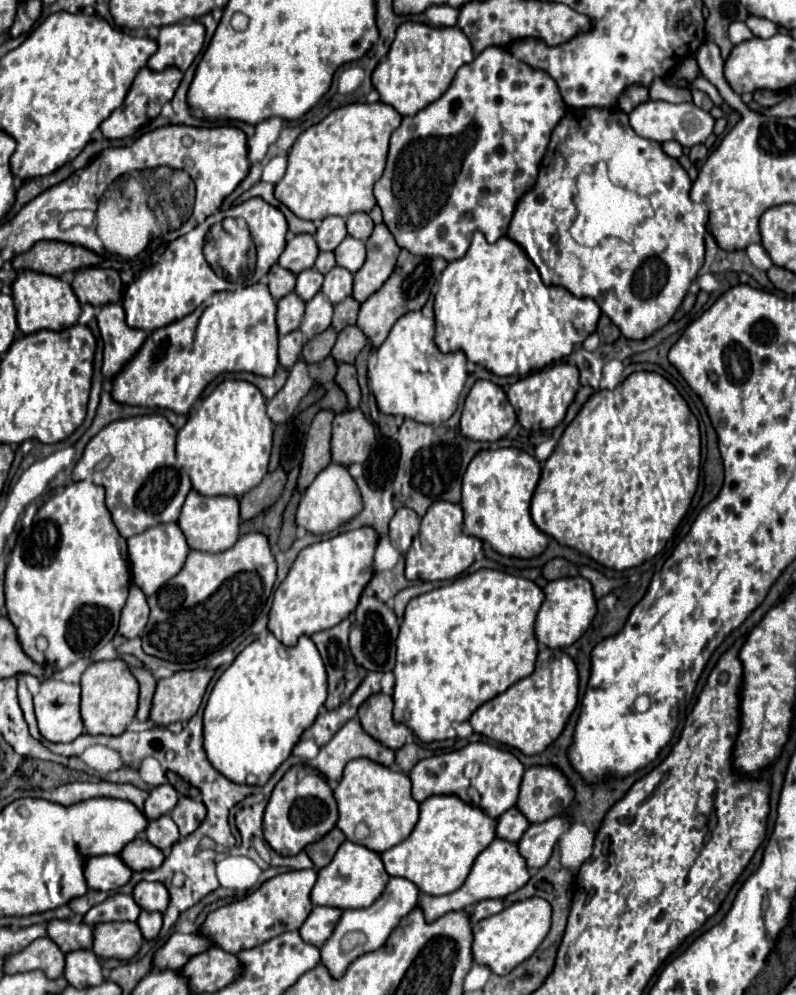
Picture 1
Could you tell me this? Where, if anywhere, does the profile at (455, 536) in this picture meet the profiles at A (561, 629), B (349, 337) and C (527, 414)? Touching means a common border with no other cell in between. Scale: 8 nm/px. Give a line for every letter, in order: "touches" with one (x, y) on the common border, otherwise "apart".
A: apart
B: apart
C: apart

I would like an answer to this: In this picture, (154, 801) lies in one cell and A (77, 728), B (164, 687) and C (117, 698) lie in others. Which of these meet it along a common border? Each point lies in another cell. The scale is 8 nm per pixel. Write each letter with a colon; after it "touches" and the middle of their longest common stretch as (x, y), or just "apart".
A: apart
B: apart
C: apart

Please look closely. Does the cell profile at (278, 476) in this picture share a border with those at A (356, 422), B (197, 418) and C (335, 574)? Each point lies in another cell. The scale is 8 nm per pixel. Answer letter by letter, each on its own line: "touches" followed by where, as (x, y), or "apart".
A: apart
B: touches (255, 486)
C: apart

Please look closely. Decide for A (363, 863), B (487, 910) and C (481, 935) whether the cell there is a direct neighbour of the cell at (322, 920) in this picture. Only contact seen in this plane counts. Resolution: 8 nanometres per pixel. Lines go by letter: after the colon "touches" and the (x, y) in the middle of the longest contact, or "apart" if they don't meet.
A: touches (330, 905)
B: apart
C: apart

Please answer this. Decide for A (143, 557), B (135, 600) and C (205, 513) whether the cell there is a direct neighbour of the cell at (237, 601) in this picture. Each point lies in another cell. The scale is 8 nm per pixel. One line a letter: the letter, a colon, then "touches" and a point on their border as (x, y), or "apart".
A: touches (173, 576)
B: touches (148, 617)
C: touches (216, 551)

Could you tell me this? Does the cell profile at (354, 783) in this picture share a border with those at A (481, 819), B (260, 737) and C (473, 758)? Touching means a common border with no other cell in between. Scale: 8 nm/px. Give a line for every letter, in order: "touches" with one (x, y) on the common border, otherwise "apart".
A: touches (409, 834)
B: apart
C: touches (411, 789)

